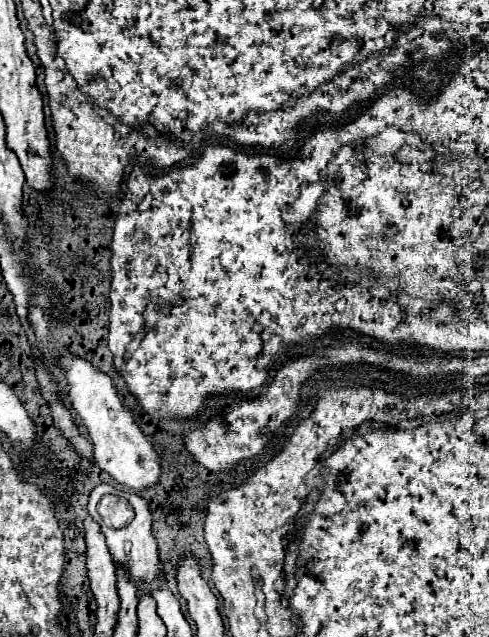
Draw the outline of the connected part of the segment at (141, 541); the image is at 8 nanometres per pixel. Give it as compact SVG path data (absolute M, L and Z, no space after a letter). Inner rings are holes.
M98 483L98 485L92 489L92 493L90 493L88 513L92 515L92 519L94 519L96 523L100 523L102 533L104 533L104 537L106 537L106 543L108 543L108 549L110 549L110 553L112 553L114 561L118 561L118 563L122 563L124 567L128 567L130 575L132 575L132 577L134 577L134 581L136 581L136 587L138 587L138 589L146 589L148 593L150 593L152 589L160 587L160 585L158 585L158 581L156 581L156 575L158 575L158 571L160 571L162 563L160 563L160 559L158 559L158 545L156 545L154 535L152 535L152 511L150 511L148 501L146 501L142 495L138 495L138 493L122 491L122 489L114 487L114 485L108 485L108 483ZM104 493L114 493L114 495L120 495L120 497L124 497L124 499L128 499L128 501L132 503L132 507L134 507L134 511L136 511L136 517L134 517L134 519L132 519L126 527L122 527L122 529L114 529L114 527L104 525L104 523L102 523L102 519L98 519L96 505L98 505L100 497L102 497Z

